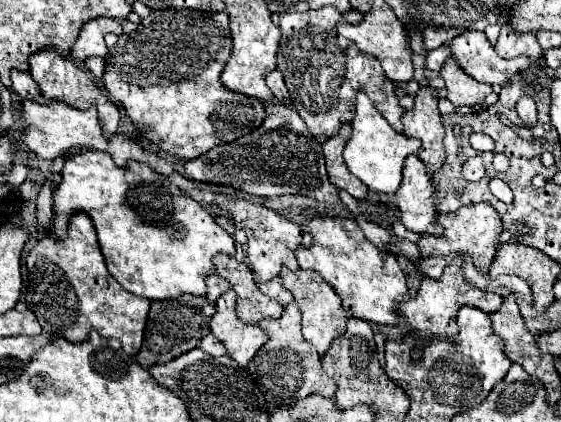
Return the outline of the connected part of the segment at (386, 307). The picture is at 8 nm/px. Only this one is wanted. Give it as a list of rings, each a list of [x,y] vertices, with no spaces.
[[[311,218],[301,228],[313,236],[313,244],[309,248],[295,250],[299,268],[319,272],[323,280],[327,280],[327,284],[337,292],[343,308],[351,316],[381,326],[393,326],[397,322],[395,306],[407,296],[405,274],[395,256],[375,248],[353,218]]]

